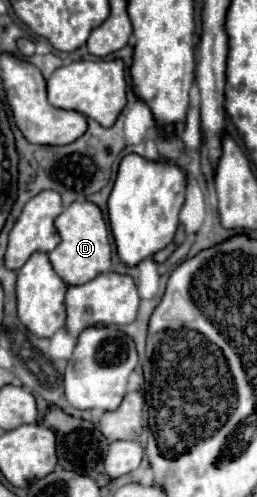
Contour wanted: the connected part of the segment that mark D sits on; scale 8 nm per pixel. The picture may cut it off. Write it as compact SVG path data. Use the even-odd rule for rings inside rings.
M88 200L74 202L56 218L56 230L60 234L60 244L48 254L54 270L68 286L80 286L90 282L94 276L102 272L110 272L112 268L112 248L108 240L108 228L102 218L102 212L96 204Z

